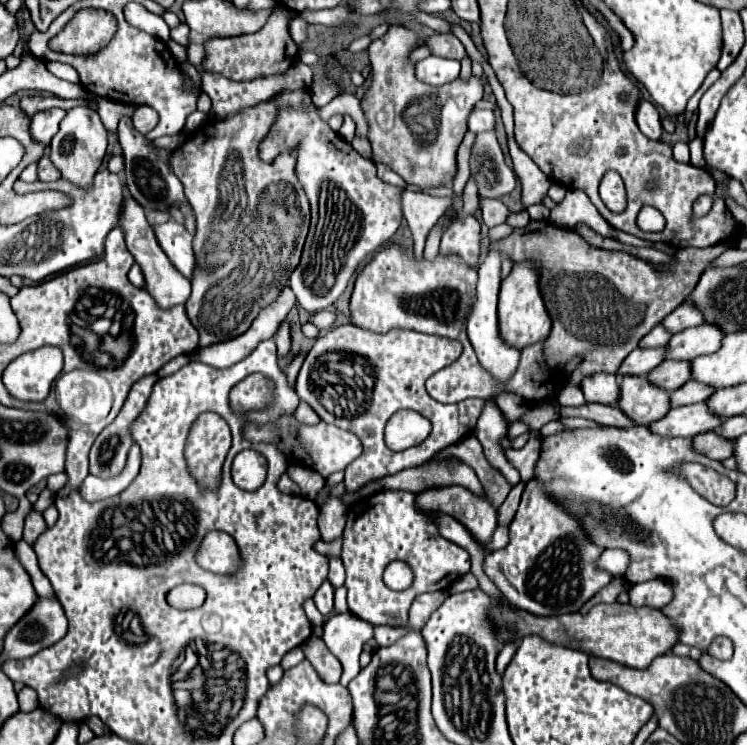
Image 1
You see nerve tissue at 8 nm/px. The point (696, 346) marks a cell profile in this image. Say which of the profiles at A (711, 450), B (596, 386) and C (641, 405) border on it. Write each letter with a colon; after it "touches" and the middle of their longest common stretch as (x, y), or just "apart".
A: apart
B: apart
C: apart

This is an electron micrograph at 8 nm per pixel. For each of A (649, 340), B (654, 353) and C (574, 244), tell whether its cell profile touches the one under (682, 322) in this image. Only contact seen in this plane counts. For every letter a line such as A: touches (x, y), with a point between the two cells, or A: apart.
A: touches (666, 327)
B: apart
C: touches (672, 311)

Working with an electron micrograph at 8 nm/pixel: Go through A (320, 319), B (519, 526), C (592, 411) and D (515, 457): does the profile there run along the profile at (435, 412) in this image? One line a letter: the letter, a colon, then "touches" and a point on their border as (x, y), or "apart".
A: touches (330, 328)
B: apart
C: apart
D: apart

